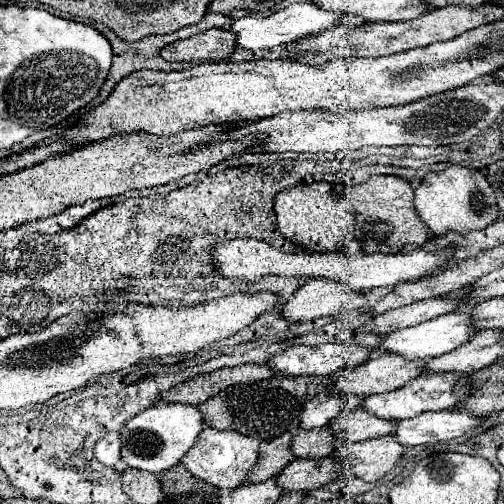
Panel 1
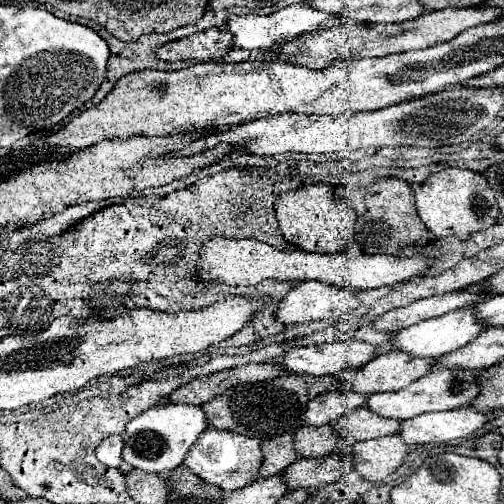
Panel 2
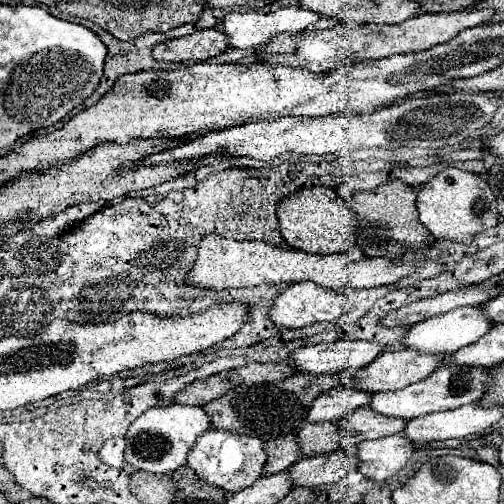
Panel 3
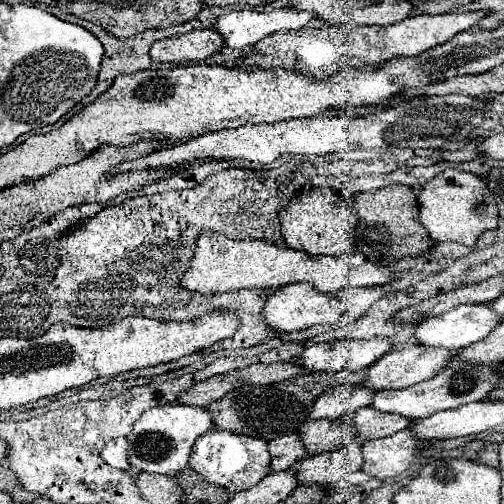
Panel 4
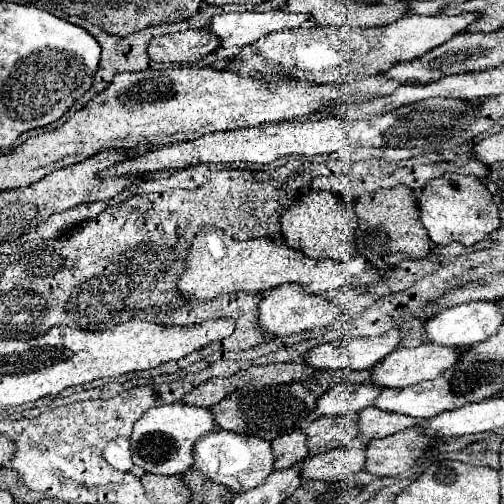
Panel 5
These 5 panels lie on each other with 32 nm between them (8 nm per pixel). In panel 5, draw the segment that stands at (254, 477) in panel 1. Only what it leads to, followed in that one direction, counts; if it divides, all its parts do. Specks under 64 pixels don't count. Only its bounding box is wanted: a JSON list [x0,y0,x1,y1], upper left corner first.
[270,430,308,470]

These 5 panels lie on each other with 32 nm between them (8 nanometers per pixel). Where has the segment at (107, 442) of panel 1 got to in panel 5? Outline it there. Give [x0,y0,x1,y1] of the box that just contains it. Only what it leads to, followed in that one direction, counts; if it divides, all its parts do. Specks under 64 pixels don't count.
[104,438,132,470]

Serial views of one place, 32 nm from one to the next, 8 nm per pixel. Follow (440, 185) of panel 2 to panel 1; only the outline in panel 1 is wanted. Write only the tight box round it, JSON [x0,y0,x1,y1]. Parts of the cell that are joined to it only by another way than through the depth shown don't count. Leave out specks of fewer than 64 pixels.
[414,164,498,234]

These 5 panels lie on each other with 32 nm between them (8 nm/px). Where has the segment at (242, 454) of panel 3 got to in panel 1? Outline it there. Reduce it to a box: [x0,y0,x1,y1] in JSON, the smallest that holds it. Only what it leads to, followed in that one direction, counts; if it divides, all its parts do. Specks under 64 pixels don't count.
[182,426,260,490]

